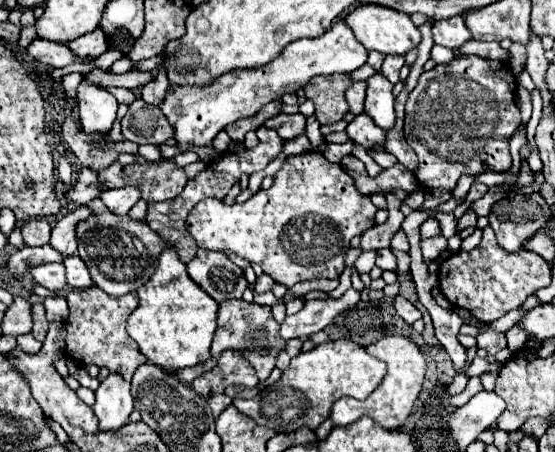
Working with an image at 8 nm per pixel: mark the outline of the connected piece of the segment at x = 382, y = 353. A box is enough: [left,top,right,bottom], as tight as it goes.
[331,334,427,430]

